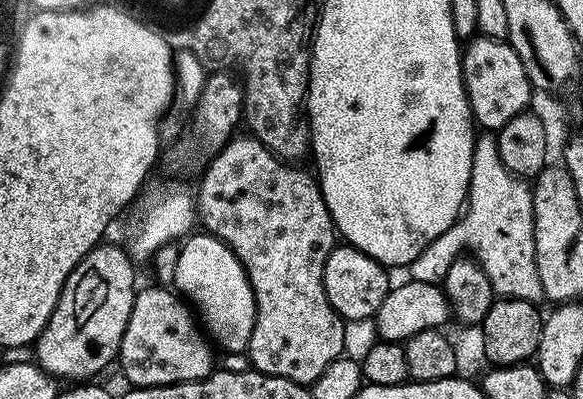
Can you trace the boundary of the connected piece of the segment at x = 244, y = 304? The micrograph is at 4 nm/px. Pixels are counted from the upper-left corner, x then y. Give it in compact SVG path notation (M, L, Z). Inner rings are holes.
M209 232L191 233L182 243L181 250L174 264L175 289L191 304L198 308L199 319L204 323L209 337L230 352L242 353L249 347L252 328L255 322L255 295L247 280L246 270L240 264L239 258L232 252L230 246Z

